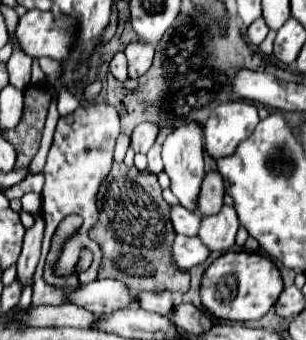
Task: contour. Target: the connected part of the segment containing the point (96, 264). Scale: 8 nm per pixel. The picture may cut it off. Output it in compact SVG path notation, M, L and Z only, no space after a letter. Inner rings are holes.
M90 103L90 105L80 105L74 113L60 117L58 125L56 125L56 133L54 133L54 143L50 147L48 153L48 161L44 167L44 189L42 189L42 217L46 221L46 229L44 229L44 241L42 241L42 257L34 275L34 293L32 293L32 305L66 305L66 297L70 293L74 293L74 289L80 289L82 285L88 285L90 281L96 281L98 269L100 269L100 261L102 261L102 249L100 245L96 245L96 241L92 241L88 237L90 229L98 223L98 205L96 205L96 197L98 197L98 189L102 185L102 181L106 179L106 175L112 169L112 155L114 155L114 145L116 139L120 135L120 119L118 113L112 105L106 103ZM70 213L78 213L84 223L82 223L82 235L86 241L86 247L94 253L94 261L90 265L88 271L80 273L78 277L78 285L74 287L56 287L44 281L42 271L44 271L44 259L46 253L50 249L50 239L56 231L56 227L60 225L60 221L70 215Z

